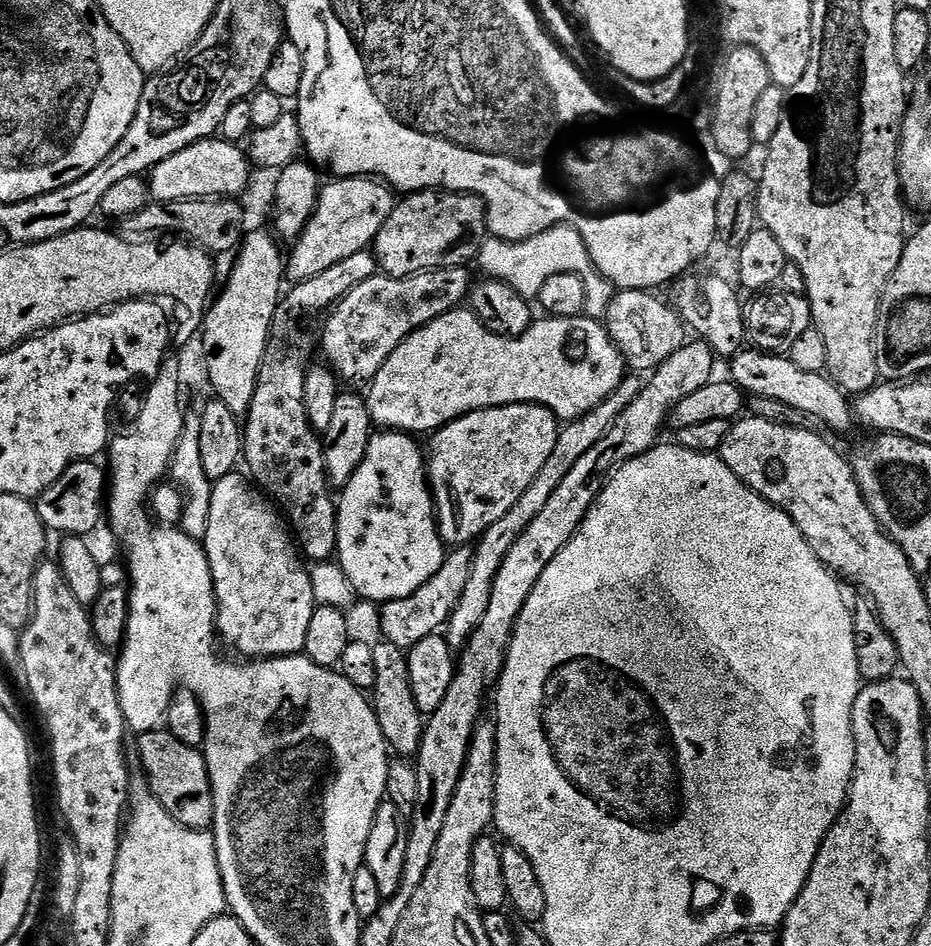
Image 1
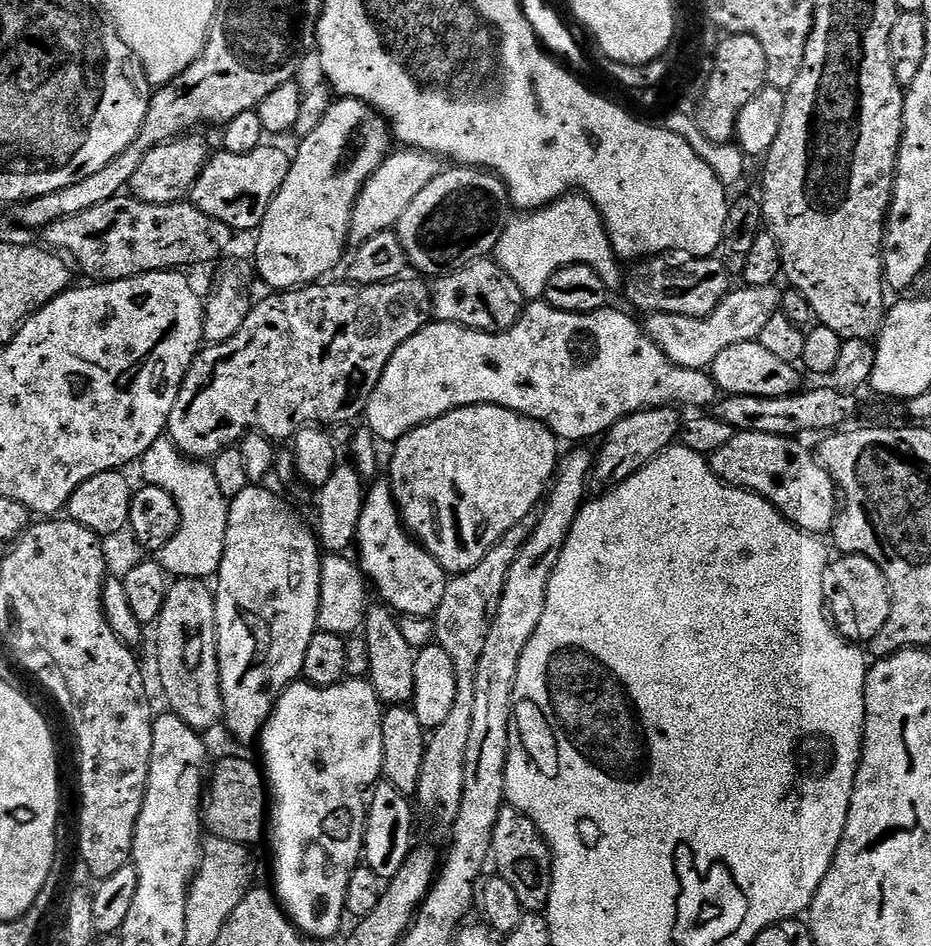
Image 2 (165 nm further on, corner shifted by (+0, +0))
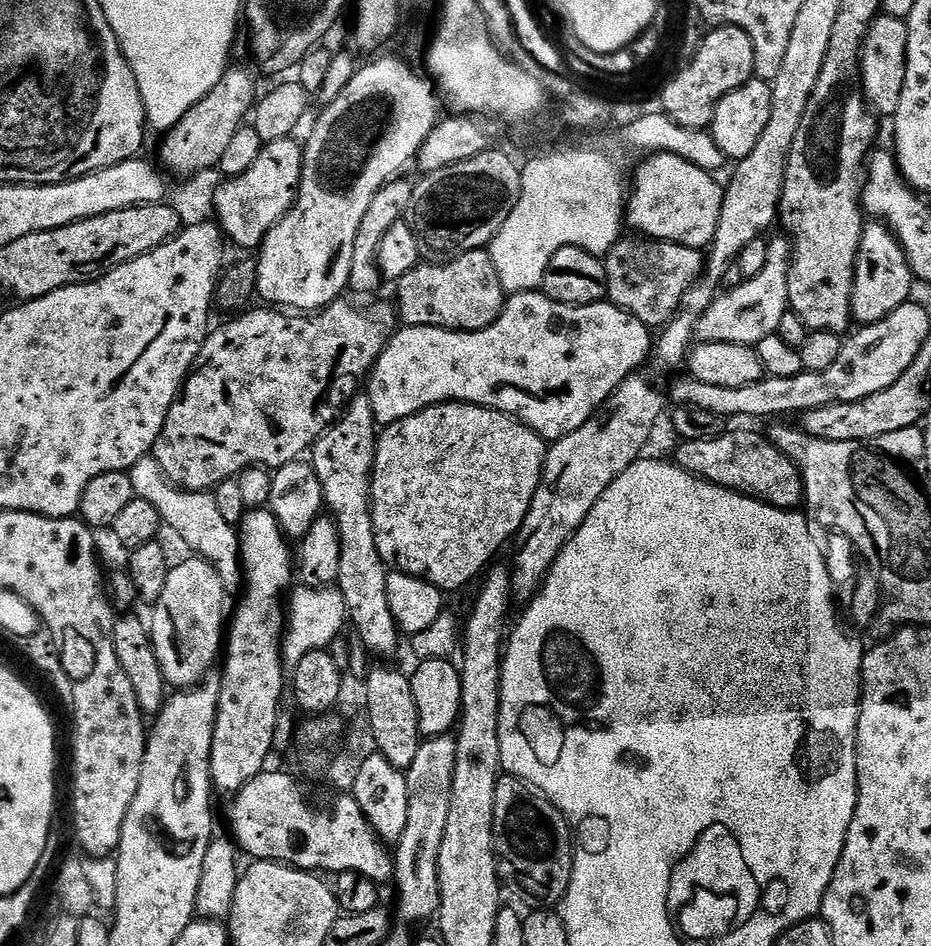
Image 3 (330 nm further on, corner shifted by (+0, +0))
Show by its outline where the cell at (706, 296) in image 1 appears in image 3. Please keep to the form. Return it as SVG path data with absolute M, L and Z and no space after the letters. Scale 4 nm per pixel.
M622 238L603 257L608 279L608 300L629 312L649 329L660 330L675 316L682 298L704 274L706 256L701 249L651 238Z

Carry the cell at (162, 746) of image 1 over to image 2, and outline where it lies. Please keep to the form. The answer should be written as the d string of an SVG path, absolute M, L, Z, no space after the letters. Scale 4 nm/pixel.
M220 760L216 769L211 769L210 779L206 784L206 795L202 800L202 824L208 828L213 837L218 840L229 840L235 844L252 846L260 836L260 831L266 828L266 794L262 781L262 772L248 760Z

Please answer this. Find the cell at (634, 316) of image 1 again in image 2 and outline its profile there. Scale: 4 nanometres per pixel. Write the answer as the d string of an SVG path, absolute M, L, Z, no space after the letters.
M779 287L750 288L729 291L727 296L709 316L679 316L665 312L653 312L643 321L644 333L650 337L674 362L683 368L711 369L714 358L726 350L726 346L738 346L738 342L755 340L762 334L762 326L770 322L770 318L778 311L780 305Z

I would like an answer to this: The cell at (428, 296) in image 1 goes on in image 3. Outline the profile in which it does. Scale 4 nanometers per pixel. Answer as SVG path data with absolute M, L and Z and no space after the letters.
M348 298L335 300L327 308L319 309L315 314L289 314L284 310L273 310L268 306L260 306L257 312L245 311L243 314L229 319L232 321L222 325L217 332L215 329L205 339L204 346L201 348L195 364L192 365L187 380L184 381L180 395L170 406L168 417L162 426L162 434L156 440L154 455L158 466L162 466L168 481L178 488L185 488L187 492L215 490L222 482L239 477L240 473L248 468L263 466L269 470L275 470L301 459L312 445L344 415L352 399L365 387L372 367L376 365L376 359L398 331L398 312L391 303L389 303L390 305L372 304L369 308L359 308L358 305L351 304L351 302L356 303Z

